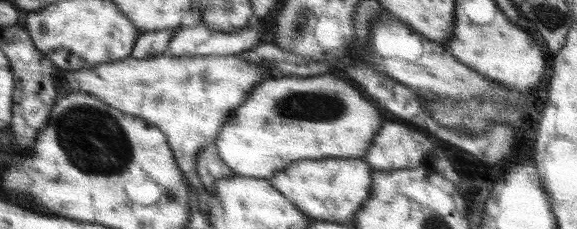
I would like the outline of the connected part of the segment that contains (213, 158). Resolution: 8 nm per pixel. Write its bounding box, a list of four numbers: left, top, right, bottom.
[196,143,235,195]

